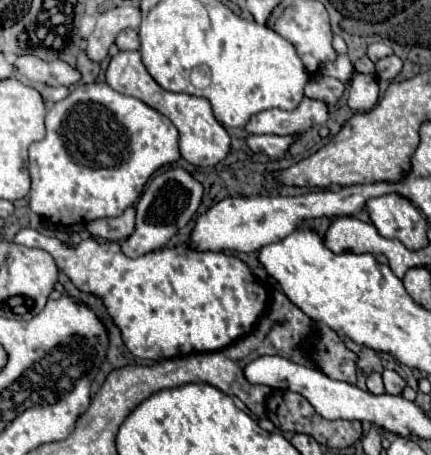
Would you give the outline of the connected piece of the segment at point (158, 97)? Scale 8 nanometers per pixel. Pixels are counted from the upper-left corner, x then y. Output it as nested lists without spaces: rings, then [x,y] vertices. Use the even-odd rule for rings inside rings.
[[[120,50],[116,56],[110,58],[108,68],[106,68],[106,84],[120,94],[142,100],[144,104],[152,106],[154,110],[158,110],[166,118],[170,118],[172,124],[178,128],[180,154],[190,164],[214,166],[222,158],[226,158],[226,154],[230,152],[230,136],[224,130],[224,126],[218,124],[218,120],[214,118],[210,102],[206,98],[198,98],[198,96],[190,96],[190,94],[174,94],[174,92],[168,92],[162,86],[158,86],[154,82],[154,78],[148,74],[148,70],[144,68],[138,50]]]

